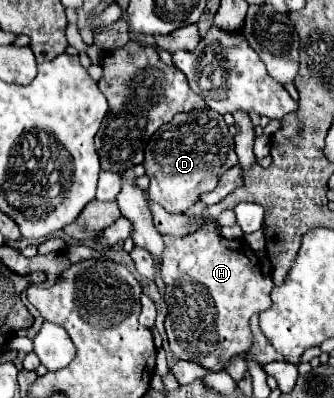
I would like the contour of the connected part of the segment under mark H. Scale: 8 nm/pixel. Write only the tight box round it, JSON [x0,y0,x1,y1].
[162,226,272,372]

